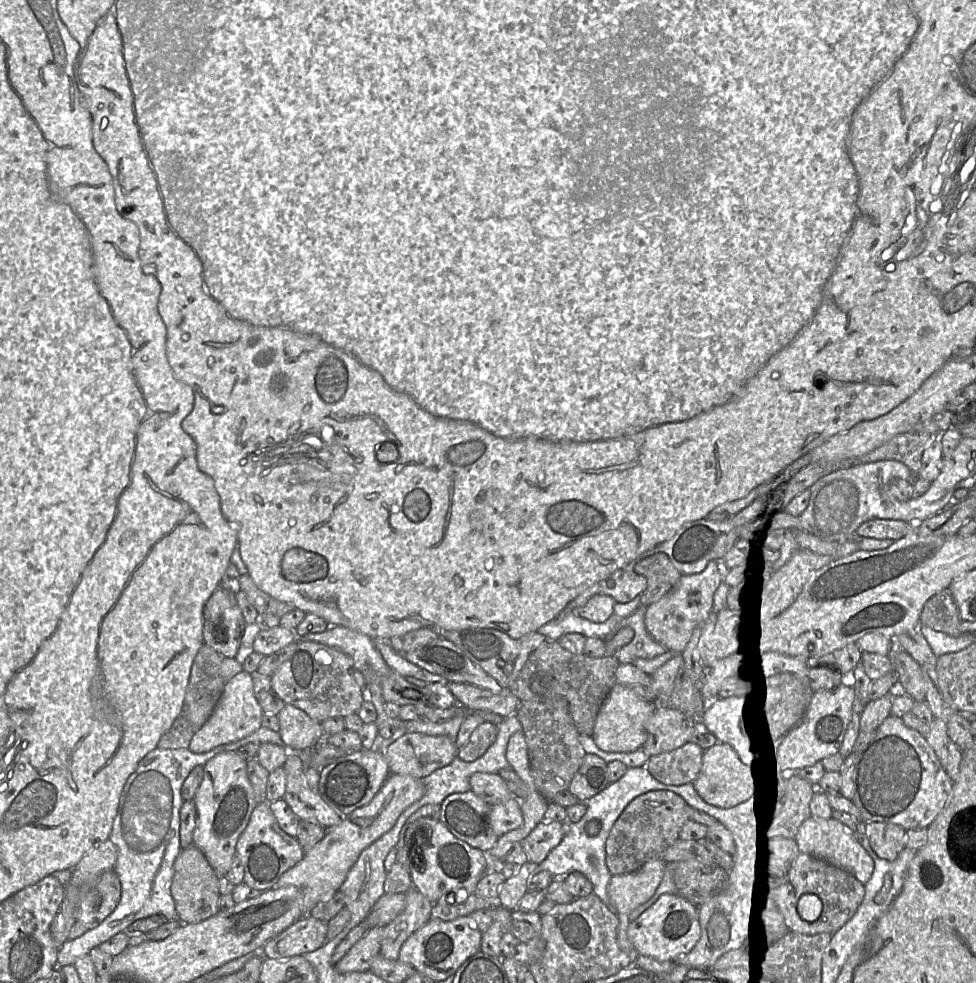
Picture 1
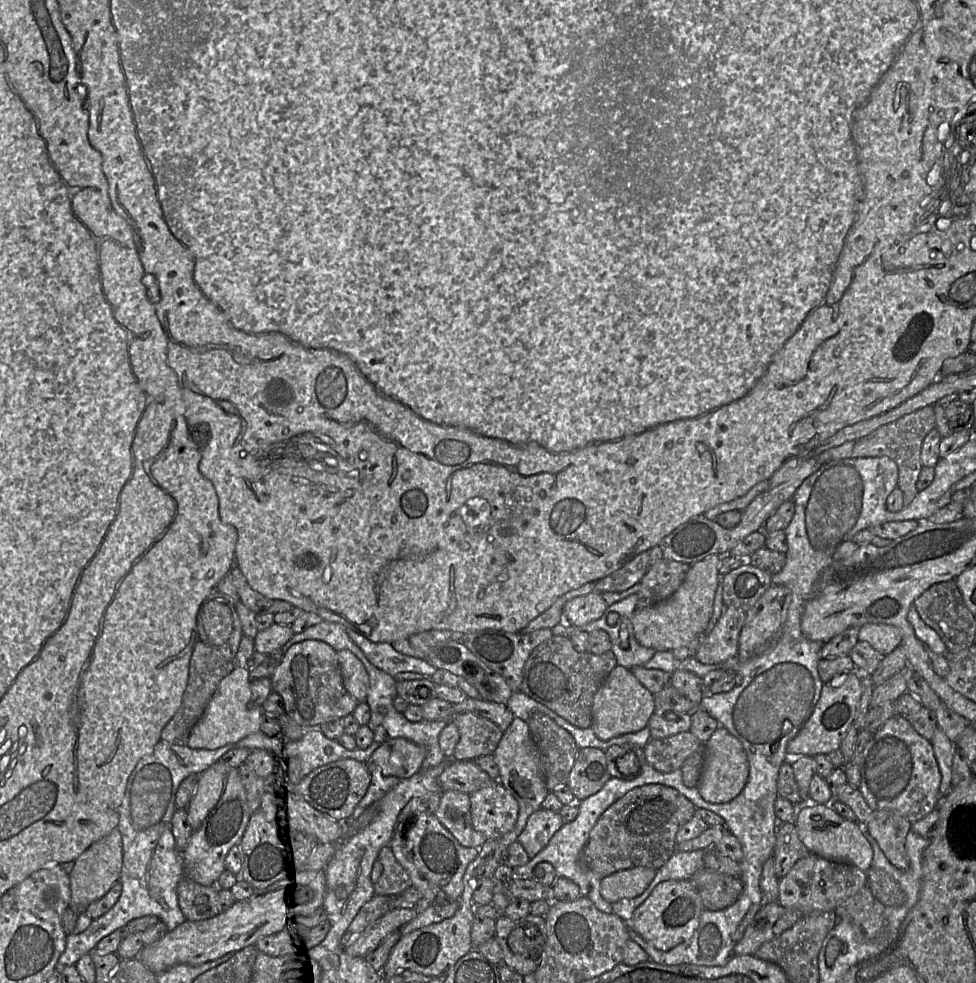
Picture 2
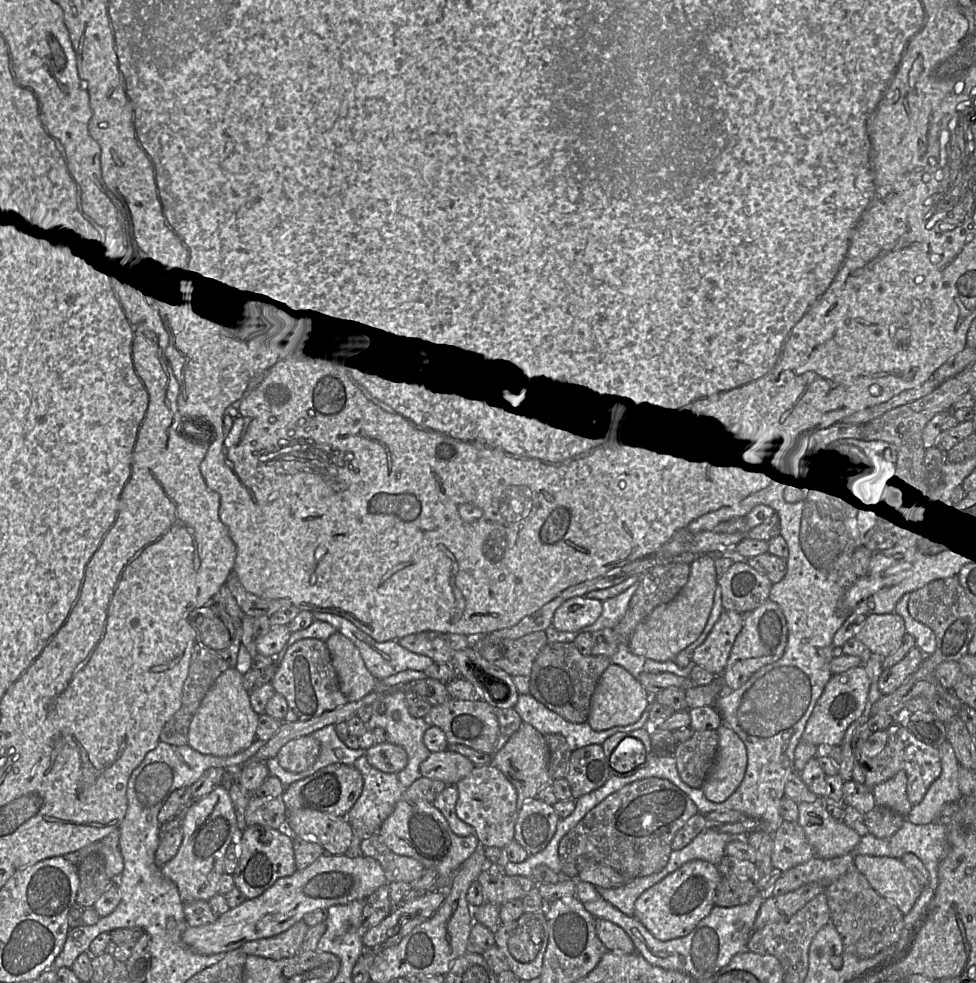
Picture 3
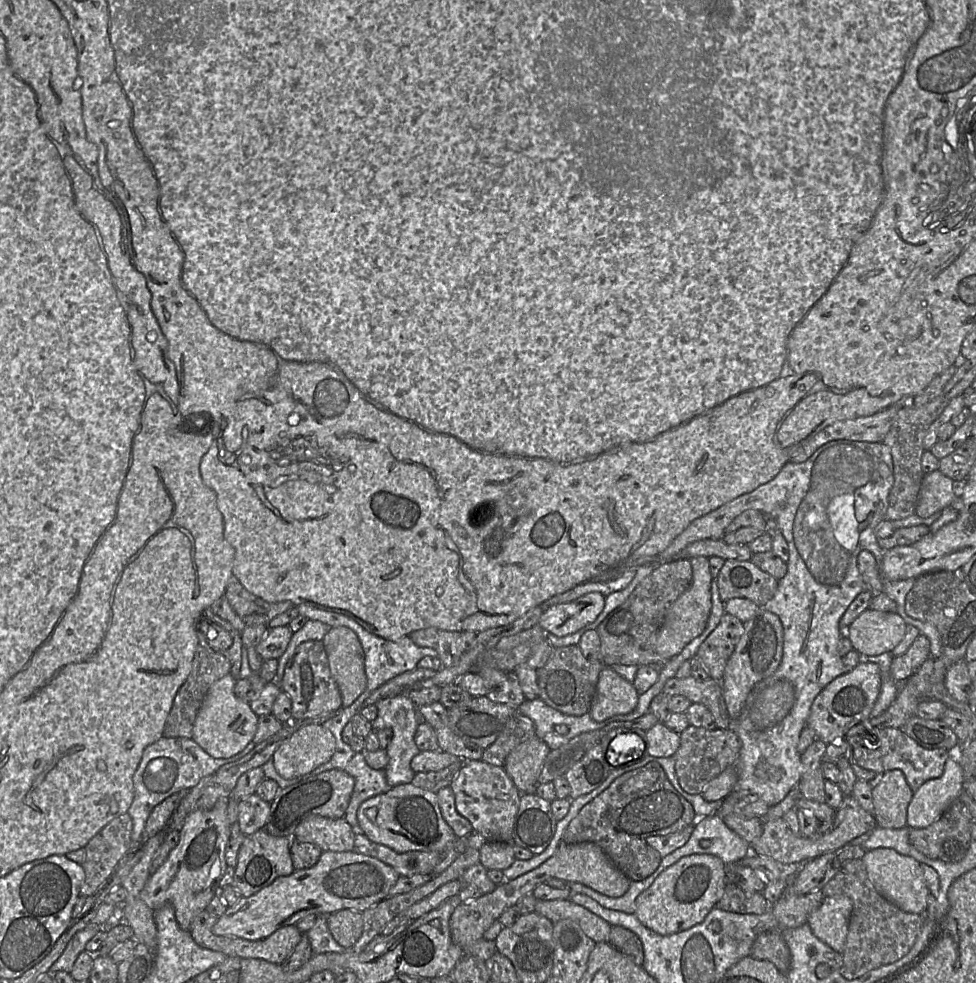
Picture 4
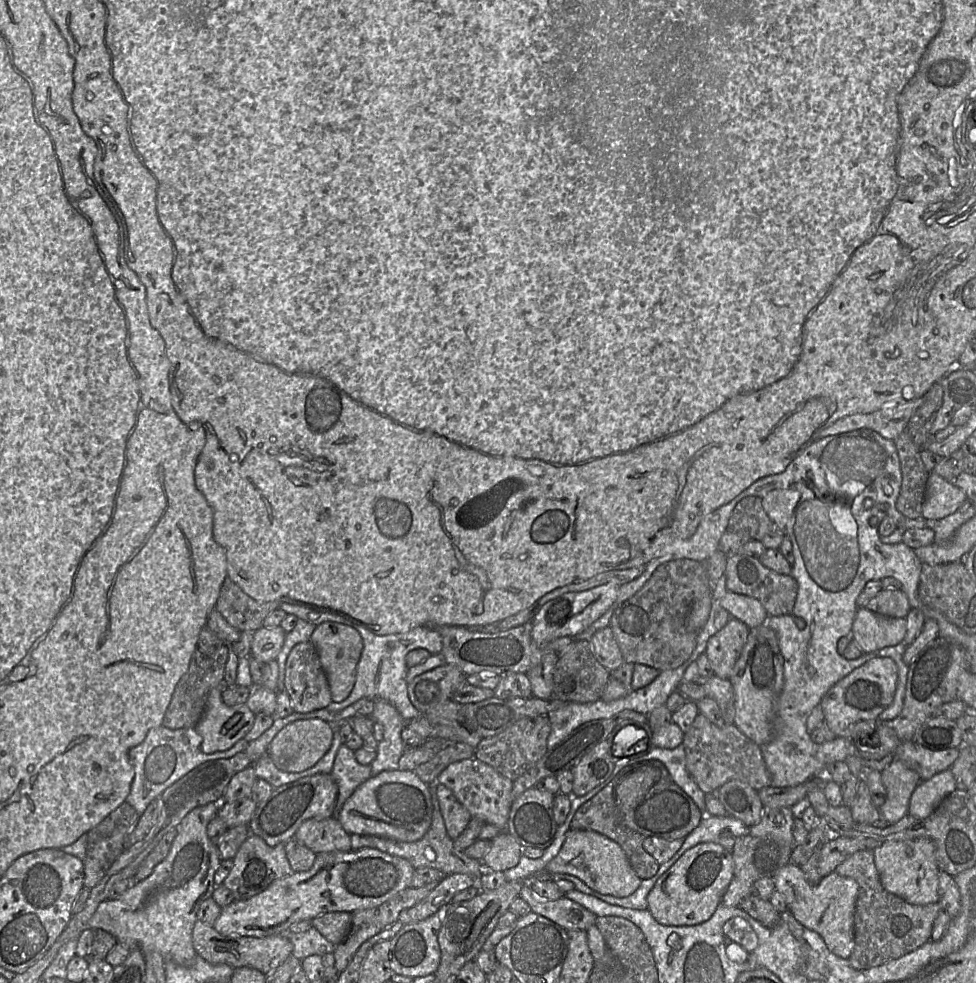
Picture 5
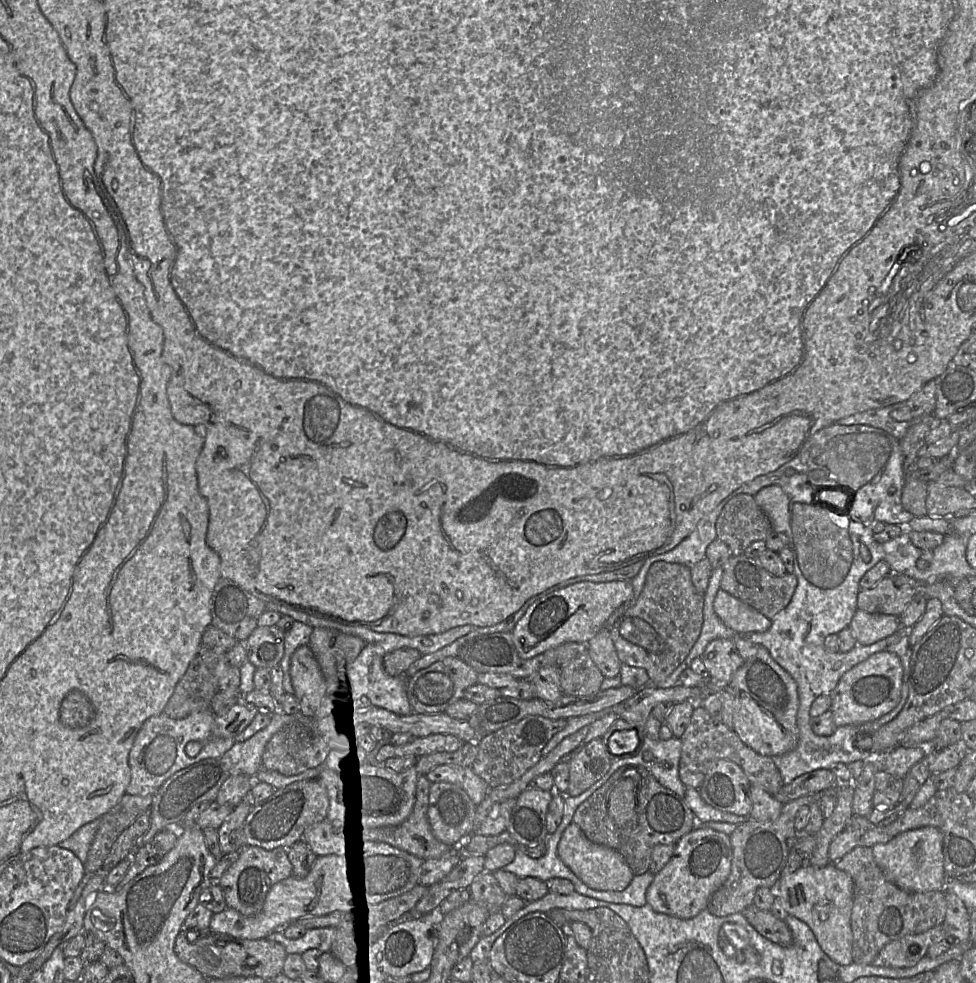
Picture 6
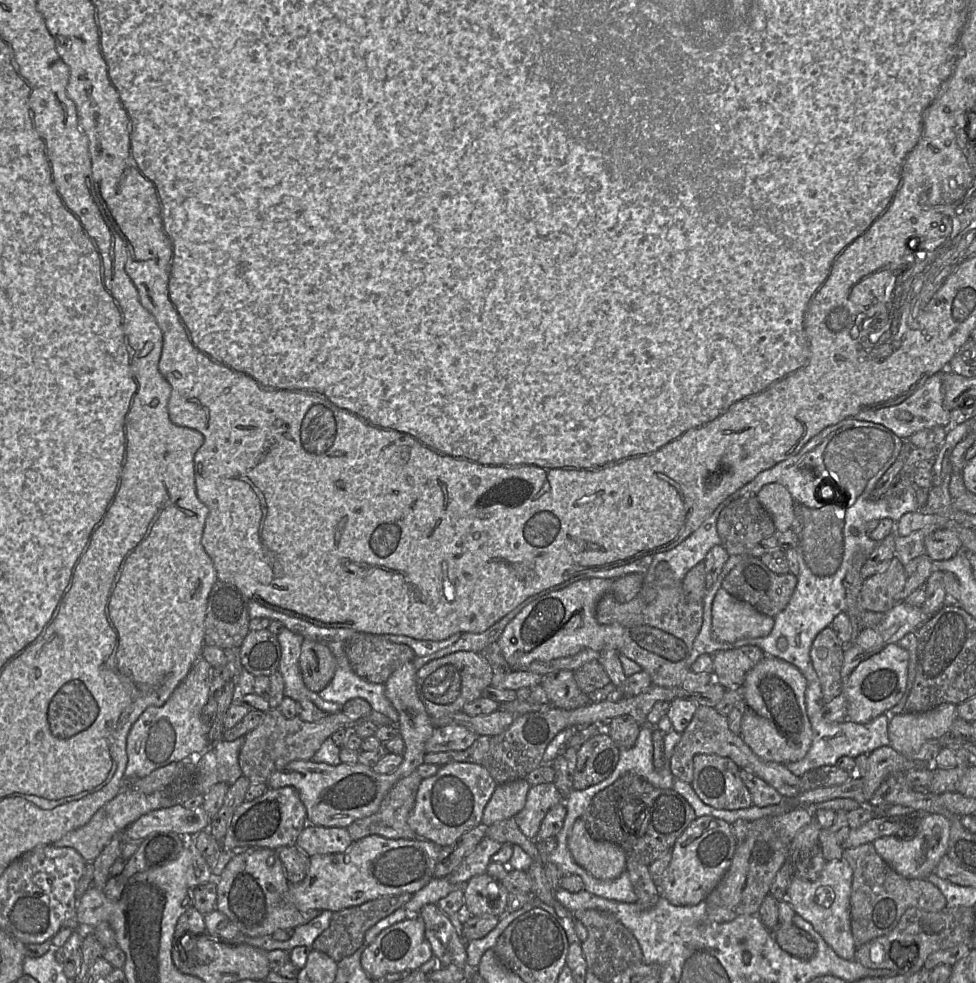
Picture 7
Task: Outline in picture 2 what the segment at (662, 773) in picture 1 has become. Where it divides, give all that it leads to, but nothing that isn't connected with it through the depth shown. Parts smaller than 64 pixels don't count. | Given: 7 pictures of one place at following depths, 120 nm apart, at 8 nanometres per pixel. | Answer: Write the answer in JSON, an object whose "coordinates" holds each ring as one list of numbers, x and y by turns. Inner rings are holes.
{"coordinates":[[690,731,663,739,651,738,644,748,646,762,655,770,670,773,681,768,684,761,703,744]]}

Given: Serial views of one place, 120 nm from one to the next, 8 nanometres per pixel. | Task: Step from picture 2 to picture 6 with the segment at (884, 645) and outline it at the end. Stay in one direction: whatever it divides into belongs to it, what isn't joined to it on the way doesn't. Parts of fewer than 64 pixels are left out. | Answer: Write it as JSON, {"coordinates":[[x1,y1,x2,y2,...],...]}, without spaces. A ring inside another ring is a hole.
{"coordinates":[[856,610,849,629,858,644,871,645,896,633,900,628,900,617,868,613]]}

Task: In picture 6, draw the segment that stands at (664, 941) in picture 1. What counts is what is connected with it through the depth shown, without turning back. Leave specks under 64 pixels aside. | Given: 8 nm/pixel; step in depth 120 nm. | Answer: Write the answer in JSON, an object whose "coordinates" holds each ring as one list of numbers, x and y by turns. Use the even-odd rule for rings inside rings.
{"coordinates":[[697,824,676,844,673,855,664,868,655,875,646,892,646,902,656,912,681,919,695,917,707,909,712,894,730,874,732,846,730,836]]}

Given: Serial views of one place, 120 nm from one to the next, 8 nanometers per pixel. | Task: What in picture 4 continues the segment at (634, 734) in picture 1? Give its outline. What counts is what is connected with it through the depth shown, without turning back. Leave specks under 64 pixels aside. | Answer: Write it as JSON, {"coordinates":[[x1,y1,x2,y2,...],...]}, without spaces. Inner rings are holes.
{"coordinates":[[609,666,600,671,589,714,596,722,616,715,628,714,635,709,639,694,633,683,627,681]]}

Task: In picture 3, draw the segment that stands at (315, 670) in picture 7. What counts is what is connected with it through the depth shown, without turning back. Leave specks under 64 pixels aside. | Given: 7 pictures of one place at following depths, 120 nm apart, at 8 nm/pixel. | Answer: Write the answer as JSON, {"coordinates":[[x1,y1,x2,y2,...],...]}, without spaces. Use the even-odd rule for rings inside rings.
{"coordinates":[[334,632,325,644,339,679,341,692,348,702,360,700,377,686,357,646,341,632]]}

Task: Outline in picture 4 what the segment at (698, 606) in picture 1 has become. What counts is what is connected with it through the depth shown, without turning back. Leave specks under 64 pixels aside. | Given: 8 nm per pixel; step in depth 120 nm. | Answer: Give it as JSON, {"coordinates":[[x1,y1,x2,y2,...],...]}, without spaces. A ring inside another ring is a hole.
{"coordinates":[[703,556,690,559,692,582,688,589,673,603,662,625,653,634,653,651,669,660,679,654,683,648,705,630,711,611,711,582,709,560]]}

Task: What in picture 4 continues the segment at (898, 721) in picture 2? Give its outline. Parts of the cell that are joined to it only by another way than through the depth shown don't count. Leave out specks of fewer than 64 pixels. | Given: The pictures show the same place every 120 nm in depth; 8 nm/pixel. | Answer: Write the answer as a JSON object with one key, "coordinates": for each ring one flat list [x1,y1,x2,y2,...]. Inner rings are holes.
{"coordinates":[[874,728,863,741,857,742,855,762,858,766,876,772,878,776,890,770,902,771,915,793,926,781,939,778,943,774,947,759,955,752,940,748,924,748,900,728]]}

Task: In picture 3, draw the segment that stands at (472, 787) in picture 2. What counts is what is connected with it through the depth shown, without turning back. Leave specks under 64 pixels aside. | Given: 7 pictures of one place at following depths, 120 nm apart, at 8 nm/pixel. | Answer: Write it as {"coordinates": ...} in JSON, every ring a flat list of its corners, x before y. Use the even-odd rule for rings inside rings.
{"coordinates":[[444,750,431,753,428,758,420,764,419,770,422,776,443,781,447,785,455,785,466,777,475,765,465,756]]}

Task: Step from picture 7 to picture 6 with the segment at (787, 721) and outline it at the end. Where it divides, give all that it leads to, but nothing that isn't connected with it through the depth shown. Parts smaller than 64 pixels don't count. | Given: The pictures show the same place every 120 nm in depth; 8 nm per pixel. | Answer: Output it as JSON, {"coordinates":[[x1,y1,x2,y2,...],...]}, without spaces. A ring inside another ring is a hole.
{"coordinates":[[758,646,756,654,735,672,730,685,736,690,733,730,745,745,769,757,787,753,796,747,799,737,797,684,765,647]]}

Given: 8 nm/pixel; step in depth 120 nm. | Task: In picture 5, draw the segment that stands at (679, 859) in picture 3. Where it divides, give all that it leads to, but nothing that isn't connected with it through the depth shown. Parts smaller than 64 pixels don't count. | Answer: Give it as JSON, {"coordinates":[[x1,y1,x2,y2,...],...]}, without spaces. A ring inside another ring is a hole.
{"coordinates":[[706,816,699,825,684,838,684,844,677,853,667,861,668,869,690,848,700,843,714,842,732,852,738,837,750,834,750,829,741,820,732,816]]}

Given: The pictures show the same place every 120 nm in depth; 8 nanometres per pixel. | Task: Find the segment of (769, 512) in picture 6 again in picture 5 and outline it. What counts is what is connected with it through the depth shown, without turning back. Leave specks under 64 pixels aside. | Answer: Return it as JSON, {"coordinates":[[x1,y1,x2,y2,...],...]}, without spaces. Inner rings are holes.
{"coordinates":[[776,489,769,491,762,497,762,506,775,524,775,527,785,531,786,525,799,504,800,493,790,489]]}

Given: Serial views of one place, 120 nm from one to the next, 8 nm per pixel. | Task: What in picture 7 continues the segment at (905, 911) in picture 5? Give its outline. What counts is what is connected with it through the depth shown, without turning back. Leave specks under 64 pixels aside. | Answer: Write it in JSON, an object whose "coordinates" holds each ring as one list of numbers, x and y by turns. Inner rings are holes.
{"coordinates":[[873,843,845,849,841,859,850,865,853,873,850,919,856,949,872,939,891,932,910,907,938,912,947,905,942,892,928,880,908,879,893,870,876,852]]}

